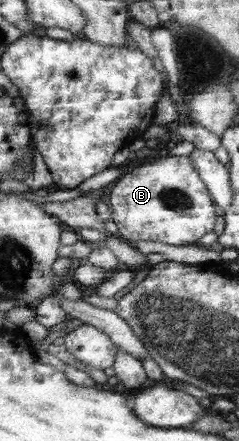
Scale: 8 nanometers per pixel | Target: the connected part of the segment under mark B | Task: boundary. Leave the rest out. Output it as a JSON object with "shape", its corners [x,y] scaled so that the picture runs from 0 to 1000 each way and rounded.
{"shape":[[[787,351],[695,354],[590,372],[469,417],[423,456],[469,478],[460,497],[494,515],[490,533],[531,549],[661,546],[736,558],[833,553],[862,528],[895,524],[925,483]]]}

